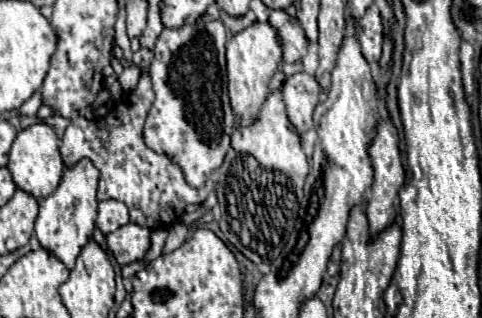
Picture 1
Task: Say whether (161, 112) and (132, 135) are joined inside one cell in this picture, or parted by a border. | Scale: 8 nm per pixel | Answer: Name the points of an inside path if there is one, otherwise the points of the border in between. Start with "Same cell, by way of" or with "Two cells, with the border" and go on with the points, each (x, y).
Two cells, with the border (148, 74), (152, 79), (155, 98), (150, 110), (148, 110), (143, 127), (145, 145), (155, 153), (167, 155), (173, 163), (181, 167)

